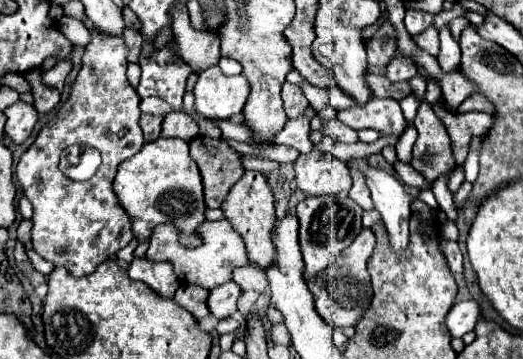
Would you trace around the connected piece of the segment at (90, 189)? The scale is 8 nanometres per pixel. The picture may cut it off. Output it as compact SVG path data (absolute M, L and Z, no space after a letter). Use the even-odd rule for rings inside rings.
M91 32L91 42L85 46L81 70L67 102L41 128L17 164L17 180L35 210L33 250L55 266L65 266L77 278L95 272L103 260L115 256L133 240L131 218L113 192L119 162L131 158L143 146L139 96L125 76L127 54L129 50L121 38ZM71 144L87 144L101 152L101 166L85 182L71 180L59 170L59 156Z

